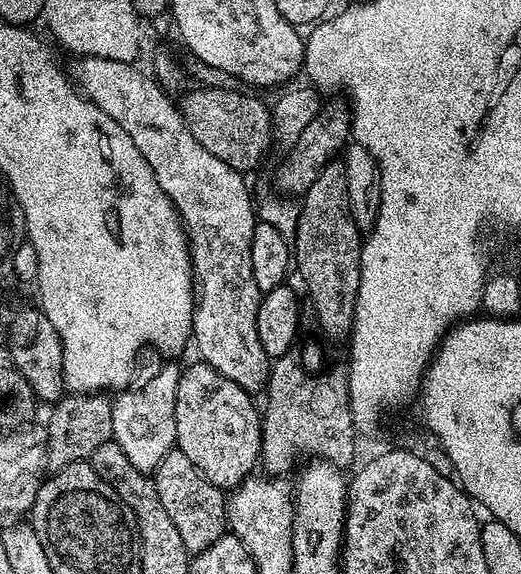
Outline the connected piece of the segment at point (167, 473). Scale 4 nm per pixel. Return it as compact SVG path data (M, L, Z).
M174 447L169 454L165 454L165 458L155 467L153 479L157 494L169 518L173 518L173 526L177 526L181 533L181 542L185 542L188 553L204 552L228 531L227 496L224 489L209 482L180 448Z

